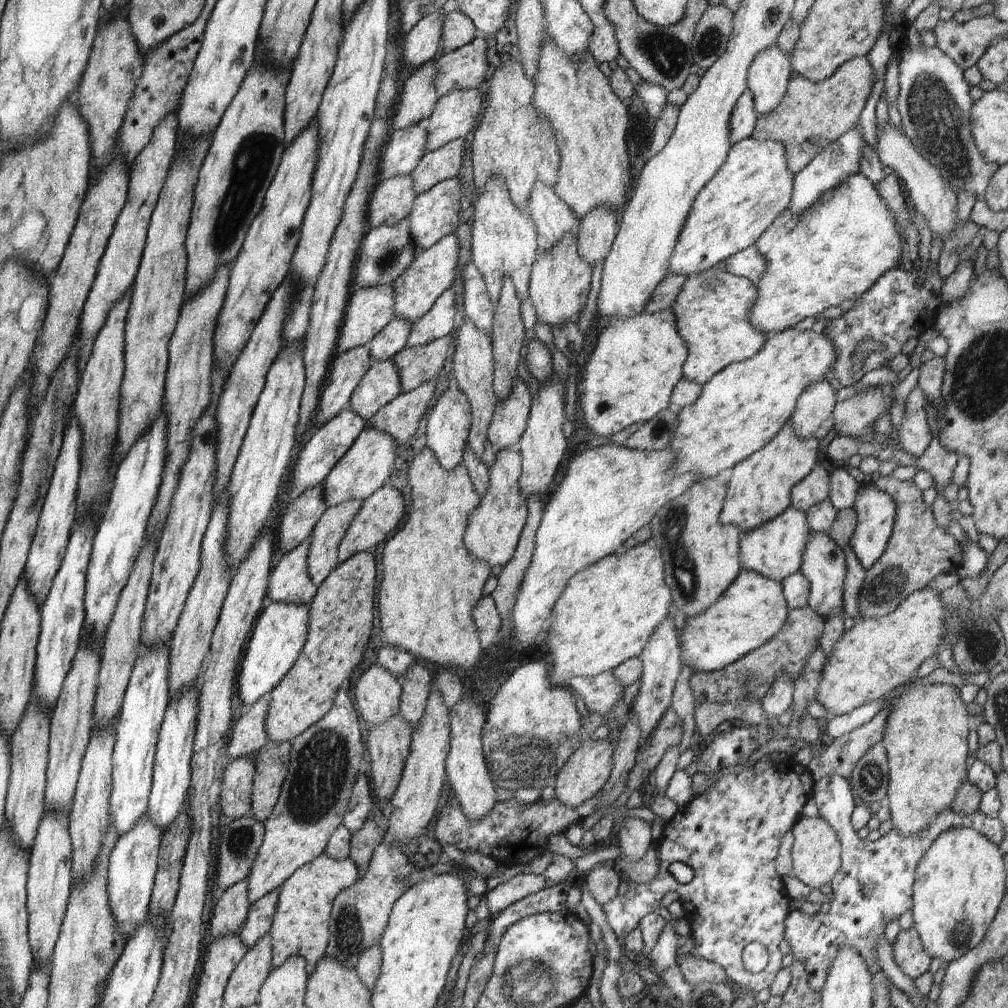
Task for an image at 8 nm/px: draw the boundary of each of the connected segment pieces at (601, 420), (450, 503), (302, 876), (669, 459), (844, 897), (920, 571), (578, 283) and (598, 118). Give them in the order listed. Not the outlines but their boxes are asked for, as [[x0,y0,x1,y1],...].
[[578,309,688,436],[378,447,491,673],[269,852,359,975],[504,443,700,661],[785,775,1005,994],[857,474,963,619],[529,233,593,327],[532,35,630,218]]

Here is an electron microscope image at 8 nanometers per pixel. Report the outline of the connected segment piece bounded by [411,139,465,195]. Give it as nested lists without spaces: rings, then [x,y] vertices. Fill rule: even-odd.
[[[456,139],[438,150],[422,155],[411,172],[412,188],[417,195],[436,186],[436,183],[459,175],[465,157],[464,142],[464,139]]]

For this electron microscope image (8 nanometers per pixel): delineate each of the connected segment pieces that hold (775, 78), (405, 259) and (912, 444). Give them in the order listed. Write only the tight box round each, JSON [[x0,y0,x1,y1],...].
[[747,44,792,116],[353,216,418,289],[899,387,932,458]]

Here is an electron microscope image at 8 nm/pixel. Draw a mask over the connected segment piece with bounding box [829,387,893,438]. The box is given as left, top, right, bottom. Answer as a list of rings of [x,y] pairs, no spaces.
[[[869,387],[856,397],[836,403],[829,424],[840,436],[858,438],[872,433],[874,421],[889,409],[892,401],[892,396],[882,396],[880,387]]]

